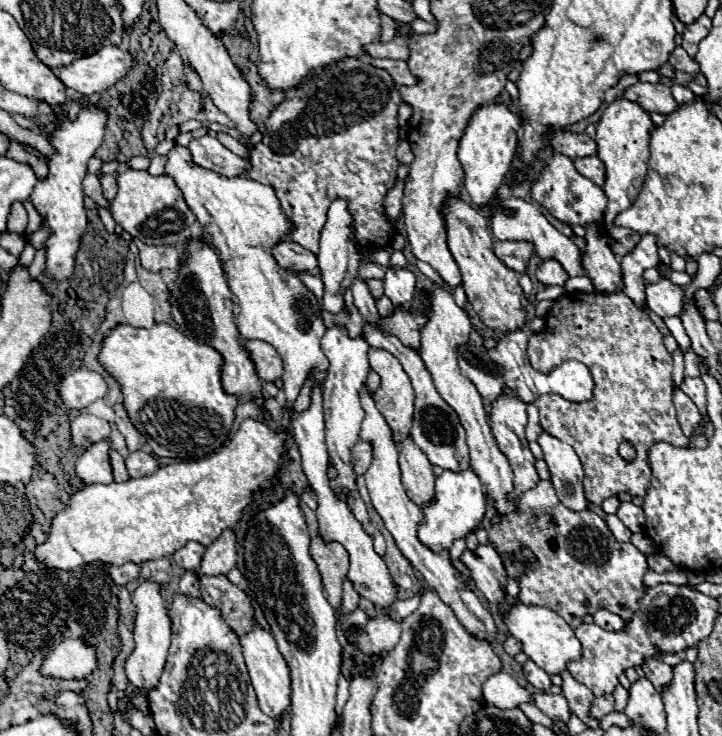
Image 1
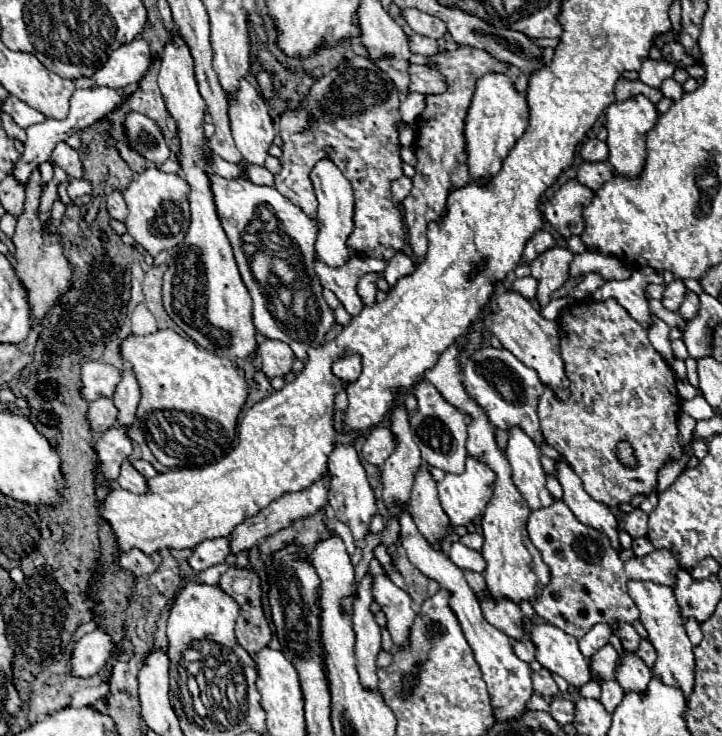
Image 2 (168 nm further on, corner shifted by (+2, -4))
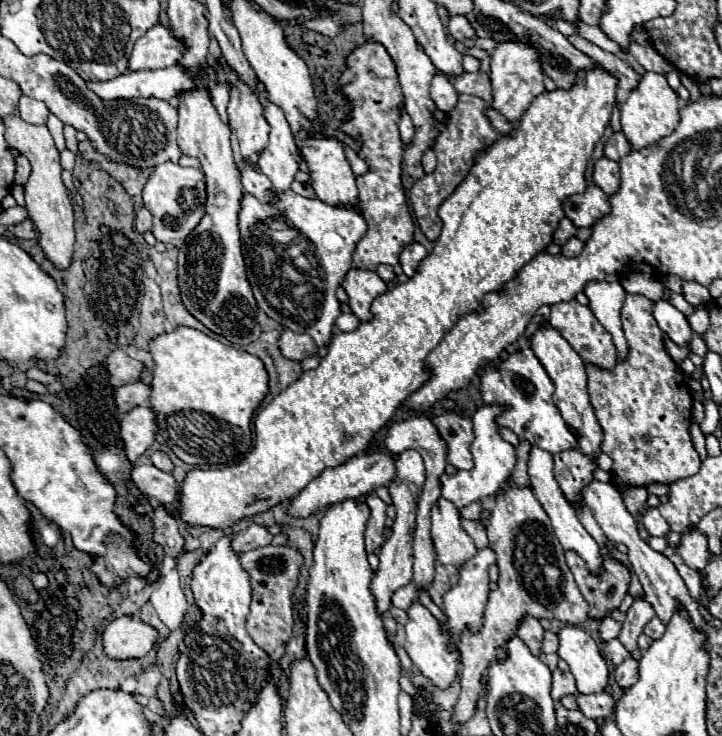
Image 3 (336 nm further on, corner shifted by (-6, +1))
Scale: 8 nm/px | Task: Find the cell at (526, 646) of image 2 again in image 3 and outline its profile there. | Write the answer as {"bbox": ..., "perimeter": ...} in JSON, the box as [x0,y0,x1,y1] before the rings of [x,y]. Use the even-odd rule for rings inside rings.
{"bbox":[540,632,558,654],"perimeter":[[[544,632],[544,640],[542,640],[540,652],[542,654],[550,654],[550,652],[556,652],[556,650],[558,650],[558,636],[552,634],[552,632]]]}

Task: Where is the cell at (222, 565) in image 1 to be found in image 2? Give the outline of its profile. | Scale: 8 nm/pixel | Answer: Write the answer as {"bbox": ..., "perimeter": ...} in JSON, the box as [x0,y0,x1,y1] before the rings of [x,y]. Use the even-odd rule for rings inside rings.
{"bbox":[230,477,330,553],"perimeter":[[[322,477],[320,481],[312,483],[308,489],[302,489],[302,491],[294,491],[294,493],[284,493],[282,497],[274,499],[266,509],[262,509],[256,517],[250,517],[246,519],[242,525],[238,525],[234,529],[234,533],[230,535],[230,541],[232,541],[232,551],[234,553],[240,553],[240,551],[246,551],[250,547],[254,547],[258,543],[258,539],[264,539],[268,535],[274,535],[282,529],[286,529],[290,523],[298,521],[298,519],[306,519],[306,517],[312,517],[316,515],[318,511],[322,511],[326,505],[328,505],[328,491],[330,491],[330,477]]]}

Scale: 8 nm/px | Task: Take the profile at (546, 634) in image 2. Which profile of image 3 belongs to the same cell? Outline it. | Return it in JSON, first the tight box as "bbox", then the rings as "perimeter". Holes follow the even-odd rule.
{"bbox":[558,624,608,694],"perimeter":[[[566,624],[558,630],[558,656],[570,666],[580,694],[598,694],[608,684],[608,666],[598,644],[578,626]]]}

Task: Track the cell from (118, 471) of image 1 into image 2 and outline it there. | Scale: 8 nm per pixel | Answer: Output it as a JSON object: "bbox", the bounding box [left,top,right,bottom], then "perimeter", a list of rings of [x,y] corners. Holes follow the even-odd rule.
{"bbox":[118,461,148,495],"perimeter":[[[124,461],[124,463],[122,463],[122,471],[120,471],[120,477],[118,477],[118,485],[120,485],[122,489],[128,489],[128,491],[138,493],[138,495],[142,495],[142,493],[148,491],[146,477],[140,475],[140,473],[132,467],[130,461]]]}

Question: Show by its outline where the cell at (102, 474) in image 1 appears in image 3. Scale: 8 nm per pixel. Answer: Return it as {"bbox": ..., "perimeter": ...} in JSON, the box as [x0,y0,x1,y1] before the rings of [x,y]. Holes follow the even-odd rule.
{"bbox":[120,406,156,462],"perimeter":[[[138,406],[122,416],[120,436],[124,442],[126,458],[130,462],[136,462],[136,458],[150,448],[150,444],[154,442],[154,432],[156,432],[156,422],[154,422],[154,412],[150,408]]]}

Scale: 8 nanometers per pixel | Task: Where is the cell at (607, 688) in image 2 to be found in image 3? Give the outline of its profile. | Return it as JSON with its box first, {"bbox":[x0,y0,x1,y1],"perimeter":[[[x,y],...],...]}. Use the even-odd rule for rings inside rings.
{"bbox":[614,658,638,690],"perimeter":[[[630,658],[624,660],[620,666],[616,666],[614,678],[622,690],[630,688],[630,684],[634,684],[634,680],[638,680],[638,662],[630,660]]]}

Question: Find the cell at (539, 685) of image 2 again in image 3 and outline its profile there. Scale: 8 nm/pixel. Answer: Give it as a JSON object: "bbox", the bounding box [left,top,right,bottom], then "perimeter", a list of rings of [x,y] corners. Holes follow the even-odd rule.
{"bbox":[550,670,578,702],"perimeter":[[[554,670],[552,672],[552,688],[550,688],[552,698],[558,702],[562,696],[566,694],[578,694],[576,690],[576,682],[574,676],[570,672],[562,672],[562,670]]]}

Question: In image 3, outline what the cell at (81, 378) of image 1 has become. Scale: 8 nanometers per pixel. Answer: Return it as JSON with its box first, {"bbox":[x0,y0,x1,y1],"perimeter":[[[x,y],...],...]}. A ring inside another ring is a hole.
{"bbox":[106,348,142,388],"perimeter":[[[116,348],[114,352],[110,352],[110,356],[106,358],[106,372],[108,372],[108,382],[112,388],[124,386],[124,384],[132,384],[138,380],[142,370],[142,364],[132,360],[124,350]]]}

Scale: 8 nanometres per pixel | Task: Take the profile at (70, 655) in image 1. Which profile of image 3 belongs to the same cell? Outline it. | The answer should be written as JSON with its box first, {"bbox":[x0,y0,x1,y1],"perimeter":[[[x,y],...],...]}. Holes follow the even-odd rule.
{"bbox":[102,616,158,660],"perimeter":[[[122,616],[112,620],[102,632],[104,654],[112,660],[130,660],[146,656],[158,642],[158,632],[142,620]]]}

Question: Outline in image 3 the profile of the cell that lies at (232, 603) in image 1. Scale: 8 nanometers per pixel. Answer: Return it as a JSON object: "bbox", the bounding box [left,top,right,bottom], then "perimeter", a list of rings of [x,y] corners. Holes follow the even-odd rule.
{"bbox":[240,546,302,663],"perimeter":[[[264,546],[240,556],[242,568],[250,574],[252,584],[252,604],[246,618],[246,630],[252,642],[262,648],[270,658],[279,663],[285,654],[285,644],[290,640],[294,626],[292,616],[292,592],[298,582],[298,570],[302,566],[302,556],[290,546]]]}

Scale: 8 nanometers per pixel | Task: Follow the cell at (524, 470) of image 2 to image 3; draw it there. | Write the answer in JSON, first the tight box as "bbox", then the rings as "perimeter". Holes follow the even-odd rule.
{"bbox":[528,446,602,574],"perimeter":[[[532,446],[530,450],[530,456],[528,456],[528,476],[530,476],[530,488],[534,492],[534,496],[538,498],[538,502],[542,504],[542,508],[546,510],[546,514],[550,516],[552,520],[552,526],[554,526],[554,532],[560,540],[560,544],[566,548],[566,550],[574,550],[576,554],[580,554],[586,562],[586,566],[590,568],[590,572],[598,574],[600,566],[602,566],[602,558],[600,558],[600,552],[598,552],[598,544],[596,540],[586,532],[586,528],[578,522],[576,514],[574,514],[574,508],[570,506],[570,502],[566,500],[564,492],[560,490],[556,478],[554,478],[554,462],[552,462],[552,454],[538,448],[538,446]]]}

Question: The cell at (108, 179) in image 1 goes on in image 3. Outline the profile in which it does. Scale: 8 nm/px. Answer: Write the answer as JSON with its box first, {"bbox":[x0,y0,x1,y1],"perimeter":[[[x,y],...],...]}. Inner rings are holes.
{"bbox":[134,206,152,234],"perimeter":[[[142,206],[142,208],[136,212],[136,216],[134,216],[134,226],[136,226],[136,230],[142,234],[142,232],[148,232],[148,230],[150,230],[150,224],[152,224],[152,216],[150,216],[150,212]]]}

